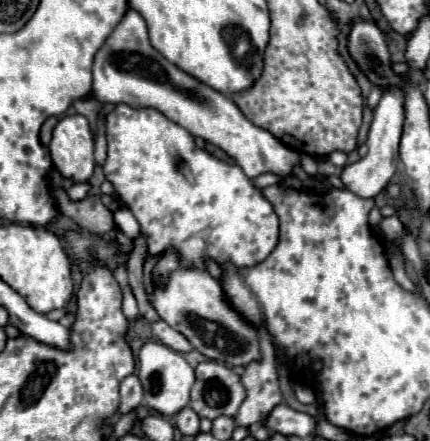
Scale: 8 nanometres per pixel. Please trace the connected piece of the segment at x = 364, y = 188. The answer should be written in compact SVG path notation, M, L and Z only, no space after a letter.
M394 88L388 90L386 94L382 94L382 100L378 104L378 108L374 110L374 120L370 126L370 134L368 134L368 154L364 158L360 158L354 164L344 166L344 172L340 174L340 180L344 182L344 186L358 194L360 198L374 198L378 196L384 186L390 182L390 178L396 172L398 166L398 144L400 144L400 136L402 136L402 122L404 122L404 96L402 90Z

